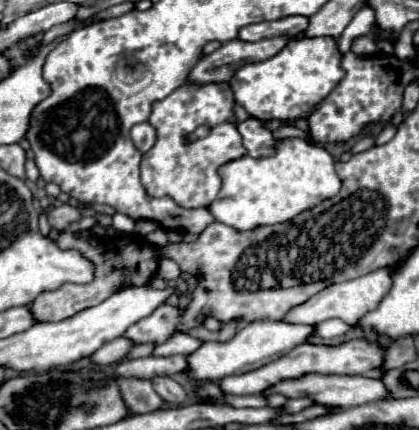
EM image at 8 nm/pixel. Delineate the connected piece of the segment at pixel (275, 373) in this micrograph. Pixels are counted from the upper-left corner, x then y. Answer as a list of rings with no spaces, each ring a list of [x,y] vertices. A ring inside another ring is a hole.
[[[358,339],[358,341],[348,341],[342,343],[338,347],[326,347],[326,345],[310,345],[310,343],[302,343],[298,347],[294,347],[288,355],[256,369],[244,375],[232,375],[232,377],[224,377],[218,385],[226,395],[264,395],[266,389],[274,387],[280,381],[288,381],[288,379],[298,379],[304,377],[308,373],[320,373],[320,375],[366,375],[366,377],[382,377],[382,373],[378,371],[380,363],[384,357],[384,349],[378,345],[370,345],[366,339]]]

